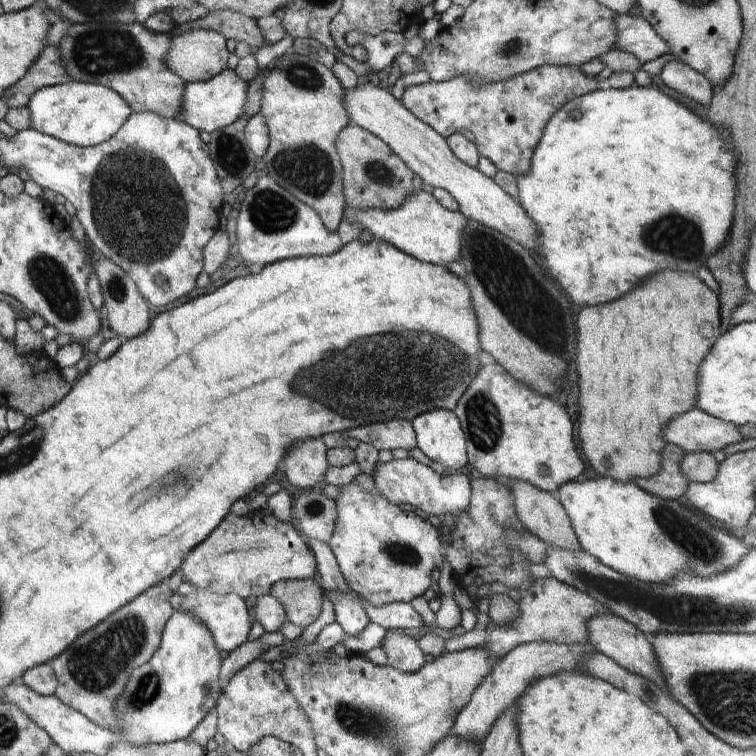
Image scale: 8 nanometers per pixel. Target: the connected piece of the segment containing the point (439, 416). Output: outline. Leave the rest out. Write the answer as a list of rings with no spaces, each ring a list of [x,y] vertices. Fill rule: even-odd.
[[[436,409],[412,422],[417,447],[434,462],[454,470],[467,465],[467,441],[454,411]]]

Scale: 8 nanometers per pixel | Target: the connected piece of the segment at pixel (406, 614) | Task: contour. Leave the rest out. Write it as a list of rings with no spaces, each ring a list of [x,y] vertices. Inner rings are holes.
[[[356,595],[366,614],[372,623],[379,624],[385,629],[410,630],[410,628],[421,628],[422,617],[419,612],[410,604],[403,602],[390,603],[381,607],[375,607],[372,603]]]

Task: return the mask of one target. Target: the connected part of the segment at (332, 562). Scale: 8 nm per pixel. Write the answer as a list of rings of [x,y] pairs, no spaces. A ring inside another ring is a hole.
[[[305,536],[306,544],[312,549],[317,562],[317,580],[324,592],[342,591],[354,593],[340,572],[339,564],[328,543]]]

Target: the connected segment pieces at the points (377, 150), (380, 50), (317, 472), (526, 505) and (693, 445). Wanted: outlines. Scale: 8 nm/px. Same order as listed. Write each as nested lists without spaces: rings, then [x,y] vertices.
[[[352,122],[336,137],[336,148],[343,168],[345,204],[366,209],[397,209],[411,194],[420,191],[423,180],[402,159],[369,130]]]
[[[384,31],[377,34],[375,37],[372,35],[354,34],[350,36],[352,45],[362,45],[368,53],[367,62],[374,70],[384,70],[394,63],[395,58],[401,52],[415,57],[416,60],[421,58],[422,51],[425,49],[427,42],[416,35],[412,39],[406,39],[403,33],[395,33],[392,31]]]
[[[306,439],[296,443],[283,458],[286,478],[290,484],[300,491],[326,486],[324,476],[329,468],[327,450],[321,439]]]
[[[508,480],[505,482],[510,486],[509,489],[513,496],[518,518],[522,521],[526,530],[536,535],[550,547],[558,547],[559,549],[574,551],[575,553],[582,550],[566,509],[556,498],[555,494],[540,490],[538,487],[524,481]]]
[[[694,408],[672,419],[663,434],[666,443],[682,447],[688,453],[712,453],[742,442],[744,437],[734,423]]]

